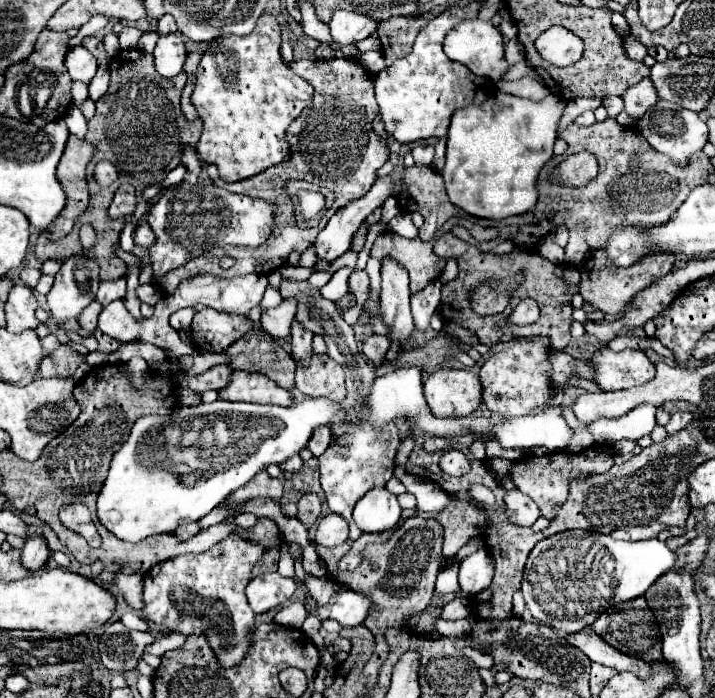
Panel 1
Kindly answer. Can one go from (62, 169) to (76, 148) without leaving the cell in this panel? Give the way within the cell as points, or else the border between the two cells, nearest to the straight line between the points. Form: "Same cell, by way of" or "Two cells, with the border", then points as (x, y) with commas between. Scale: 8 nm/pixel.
Same cell, by way of (67, 159)

